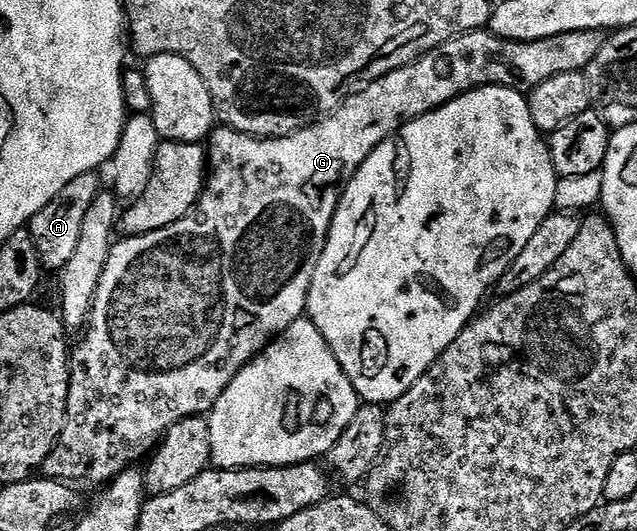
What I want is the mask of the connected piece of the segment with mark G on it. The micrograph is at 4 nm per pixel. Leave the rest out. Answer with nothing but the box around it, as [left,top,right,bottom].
[42,31,605,485]

